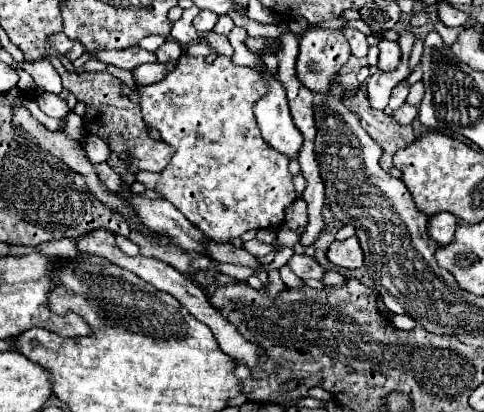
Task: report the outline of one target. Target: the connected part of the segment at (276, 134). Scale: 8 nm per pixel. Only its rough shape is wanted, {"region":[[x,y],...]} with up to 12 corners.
{"region":[[263,66],[267,94],[255,102],[261,136],[287,158],[301,148],[283,84]]}

